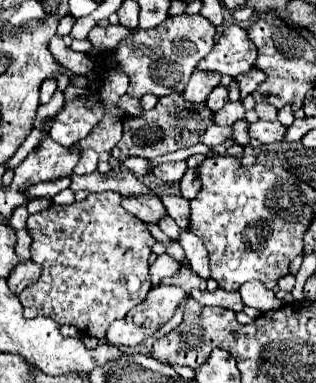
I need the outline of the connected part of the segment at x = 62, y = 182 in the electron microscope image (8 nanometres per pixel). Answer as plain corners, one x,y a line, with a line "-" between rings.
60,178
60,180
52,180
52,182
40,182
40,184
34,184
26,190
28,198
54,198
60,190
68,188
70,186
70,178

